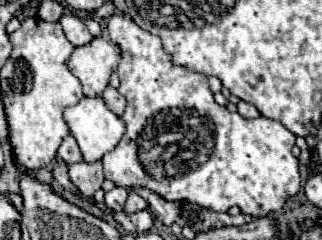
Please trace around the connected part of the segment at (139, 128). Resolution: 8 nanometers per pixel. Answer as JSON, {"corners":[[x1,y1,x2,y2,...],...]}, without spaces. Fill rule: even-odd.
{"corners":[[109,16,107,32,109,40,121,52,117,72,121,78,119,92,127,100,127,108,121,114,127,130,115,150,101,160,105,178,123,188,143,186,169,202,185,200,215,212,227,212,229,208,237,206,243,214,251,214,255,218,281,210,287,198,299,192,299,162,291,154,291,148,295,146,295,134,291,134,281,122,265,116,249,120,237,112,229,112,225,106,219,106,213,100,207,76,171,64,171,56,163,48,163,42,139,28,129,16]]}

